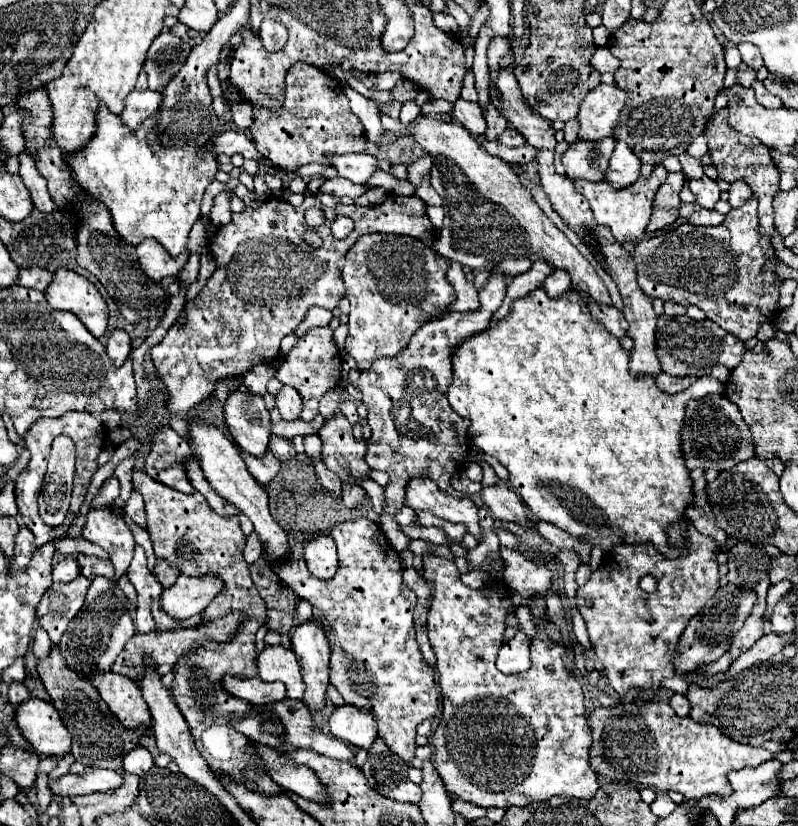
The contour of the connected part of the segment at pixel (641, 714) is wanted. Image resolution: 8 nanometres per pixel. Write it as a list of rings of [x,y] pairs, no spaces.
[[[622,702],[614,708],[594,708],[588,716],[592,730],[592,768],[610,778],[610,782],[628,782],[638,790],[656,788],[660,792],[676,790],[686,800],[704,796],[730,796],[734,790],[728,782],[728,770],[760,766],[772,754],[752,744],[740,744],[724,736],[712,724],[692,722],[690,716],[680,718],[668,702],[630,704]]]

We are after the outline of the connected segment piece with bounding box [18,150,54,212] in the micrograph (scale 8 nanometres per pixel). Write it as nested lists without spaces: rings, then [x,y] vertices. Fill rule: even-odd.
[[[24,150],[24,152],[18,154],[18,160],[20,160],[18,174],[24,180],[34,206],[38,210],[42,210],[42,212],[52,212],[54,210],[54,202],[52,202],[52,198],[48,194],[48,186],[46,186],[44,178],[36,170],[36,156],[32,156],[30,150]]]

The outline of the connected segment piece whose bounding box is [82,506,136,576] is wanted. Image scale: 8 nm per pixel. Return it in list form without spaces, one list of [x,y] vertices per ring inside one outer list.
[[[110,506],[90,508],[82,537],[102,546],[110,554],[110,560],[116,568],[116,576],[128,570],[136,542],[124,518],[112,516]]]

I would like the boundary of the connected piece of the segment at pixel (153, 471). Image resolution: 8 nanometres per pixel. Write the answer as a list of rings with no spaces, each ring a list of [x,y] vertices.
[[[170,426],[156,428],[156,438],[150,454],[146,456],[144,472],[162,482],[172,486],[184,494],[194,494],[194,486],[184,468],[184,460],[192,458],[192,450],[184,438],[180,438]]]

